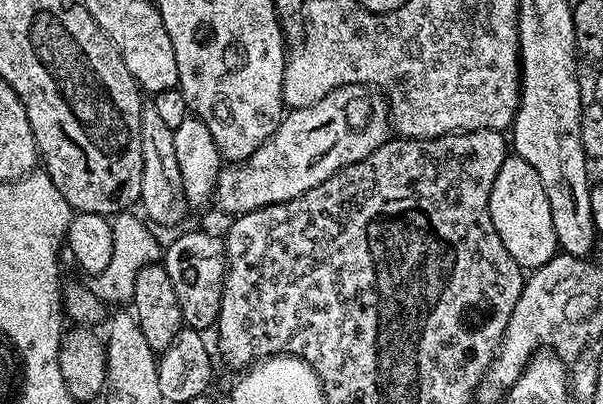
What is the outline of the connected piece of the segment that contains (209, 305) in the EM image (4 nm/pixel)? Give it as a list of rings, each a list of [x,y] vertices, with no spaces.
[[[186,232],[178,236],[164,248],[164,263],[168,278],[172,278],[172,287],[176,290],[176,299],[180,301],[182,323],[188,328],[199,330],[213,329],[218,322],[222,309],[222,291],[226,285],[226,241],[221,235],[213,236],[210,232]]]

